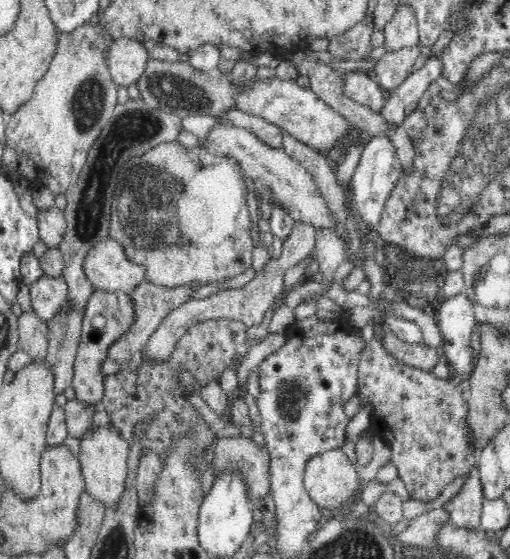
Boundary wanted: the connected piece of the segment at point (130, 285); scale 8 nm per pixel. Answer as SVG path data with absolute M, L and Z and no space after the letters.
M111 237L89 249L84 269L95 290L125 292L130 296L146 278L145 265L130 261L121 244Z

